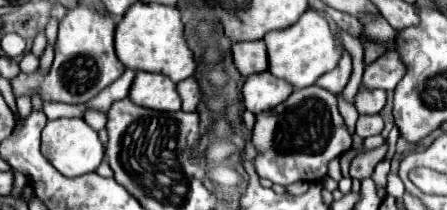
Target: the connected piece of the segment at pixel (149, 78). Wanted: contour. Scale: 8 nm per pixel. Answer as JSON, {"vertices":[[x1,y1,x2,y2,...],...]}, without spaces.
{"vertices":[[138,72,128,98,144,108,152,110,180,110,182,100,176,92,176,84,164,74]]}

